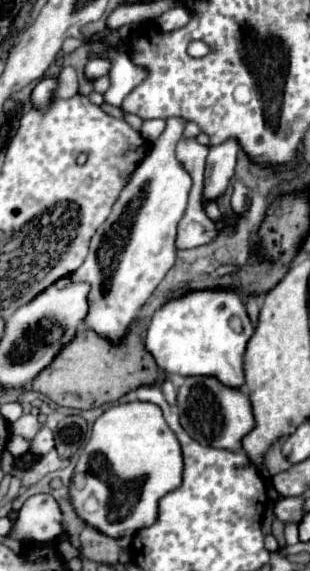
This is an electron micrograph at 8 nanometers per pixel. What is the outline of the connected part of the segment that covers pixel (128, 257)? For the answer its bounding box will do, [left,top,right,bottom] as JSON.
[80,117,192,341]

